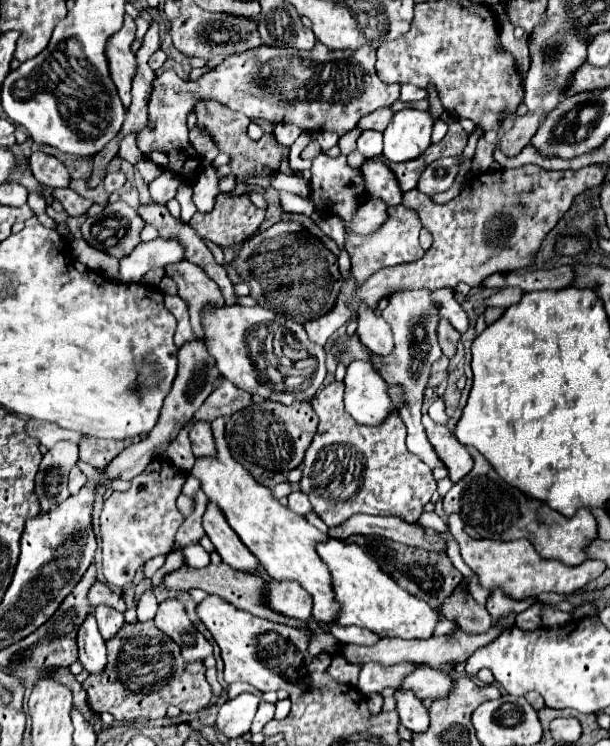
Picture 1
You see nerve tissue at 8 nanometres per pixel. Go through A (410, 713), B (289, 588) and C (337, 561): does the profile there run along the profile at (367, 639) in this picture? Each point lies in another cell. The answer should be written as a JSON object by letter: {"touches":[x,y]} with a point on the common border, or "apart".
{"A":"apart","B":"apart","C":{"touches":[359,626]}}

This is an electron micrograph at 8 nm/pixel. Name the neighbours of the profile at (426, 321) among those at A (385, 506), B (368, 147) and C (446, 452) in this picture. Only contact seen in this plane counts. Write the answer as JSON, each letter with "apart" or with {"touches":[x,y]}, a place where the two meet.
{"A":{"touches":[407,446]},"B":"apart","C":{"touches":[430,441]}}

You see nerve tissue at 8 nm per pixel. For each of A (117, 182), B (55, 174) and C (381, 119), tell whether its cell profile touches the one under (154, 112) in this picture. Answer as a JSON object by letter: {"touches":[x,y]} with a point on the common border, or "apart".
{"A":"apart","B":"apart","C":{"touches":[371,112]}}

